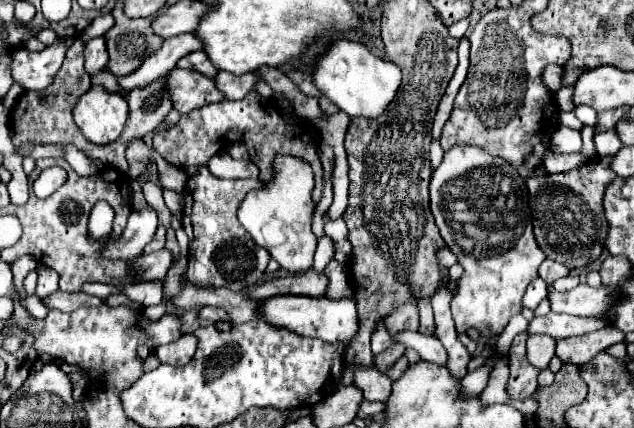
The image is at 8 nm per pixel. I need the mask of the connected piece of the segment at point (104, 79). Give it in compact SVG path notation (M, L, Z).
M106 69L104 71L100 71L100 73L96 73L96 75L92 75L92 85L100 85L100 87L104 87L104 89L108 89L108 91L120 91L120 87L118 87L118 83L116 83L116 77L112 75L112 73L108 73Z

